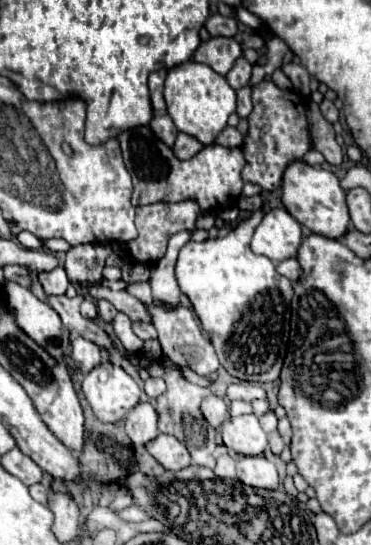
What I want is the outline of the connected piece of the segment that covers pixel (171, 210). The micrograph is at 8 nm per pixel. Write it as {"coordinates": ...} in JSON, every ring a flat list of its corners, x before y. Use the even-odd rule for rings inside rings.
{"coordinates":[[191,199,187,201,179,201,179,203,155,203,155,205,143,205,135,209,135,225,139,231,139,237,127,243,127,251,129,255,137,261,137,263,145,263,145,265,153,265,157,263,167,249,167,241,173,233,183,231,183,229,195,229,195,219,199,215,199,205]]}

